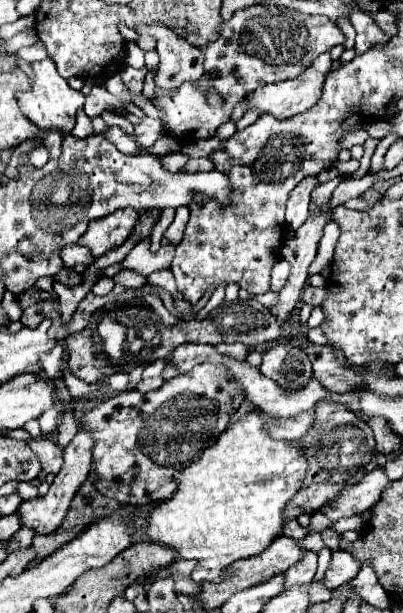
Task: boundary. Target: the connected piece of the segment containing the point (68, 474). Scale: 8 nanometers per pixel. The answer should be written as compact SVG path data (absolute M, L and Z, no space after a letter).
M78 431L76 437L72 439L72 443L66 447L64 451L64 465L62 465L62 471L56 475L56 481L50 485L50 491L46 497L40 497L40 499L28 499L28 501L22 501L20 509L18 509L18 515L22 517L22 525L28 525L28 527L36 527L38 533L52 533L64 519L68 507L70 507L70 501L72 497L76 495L78 487L86 481L88 473L90 473L90 467L92 467L92 459L90 459L90 449L92 449L92 435L86 433L86 431Z

